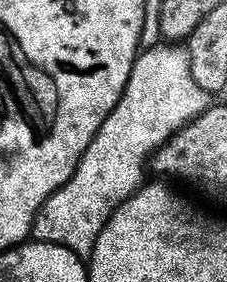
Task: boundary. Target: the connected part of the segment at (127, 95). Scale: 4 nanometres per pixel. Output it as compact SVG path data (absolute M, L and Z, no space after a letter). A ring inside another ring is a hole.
M163 41L157 47L140 50L135 56L121 97L113 105L109 117L101 121L101 129L97 129L93 141L89 141L89 149L85 149L77 169L73 169L73 177L69 177L69 181L65 181L65 185L61 185L61 189L54 191L41 205L35 223L31 226L31 235L38 242L56 243L77 256L90 256L97 241L97 233L101 233L105 221L109 221L112 213L143 186L143 167L145 171L157 148L208 106L208 91L201 89L197 81L193 81L193 73L189 73L186 46Z

